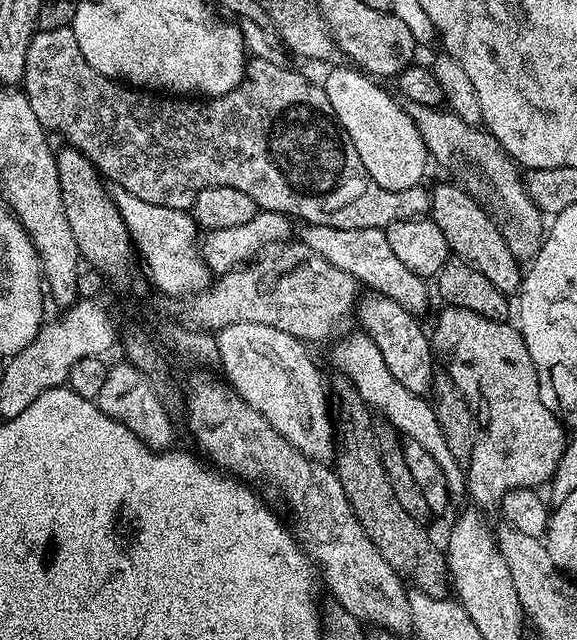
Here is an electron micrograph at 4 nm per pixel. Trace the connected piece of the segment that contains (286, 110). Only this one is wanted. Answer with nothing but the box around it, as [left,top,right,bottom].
[22,26,432,230]

